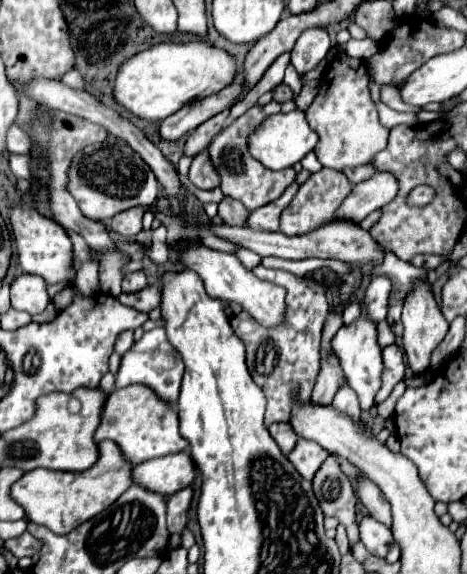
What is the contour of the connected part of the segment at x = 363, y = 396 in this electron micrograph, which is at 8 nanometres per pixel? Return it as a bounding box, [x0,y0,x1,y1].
[333,314,383,410]

